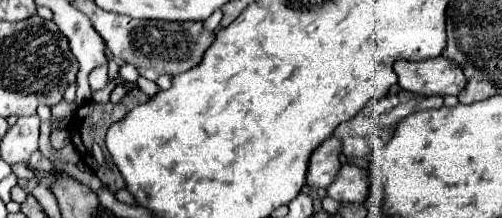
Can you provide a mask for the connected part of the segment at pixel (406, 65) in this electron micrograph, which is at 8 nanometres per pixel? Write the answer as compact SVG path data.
M444 56L422 62L396 60L394 72L398 74L398 84L402 90L422 96L458 96L466 84L462 68Z

